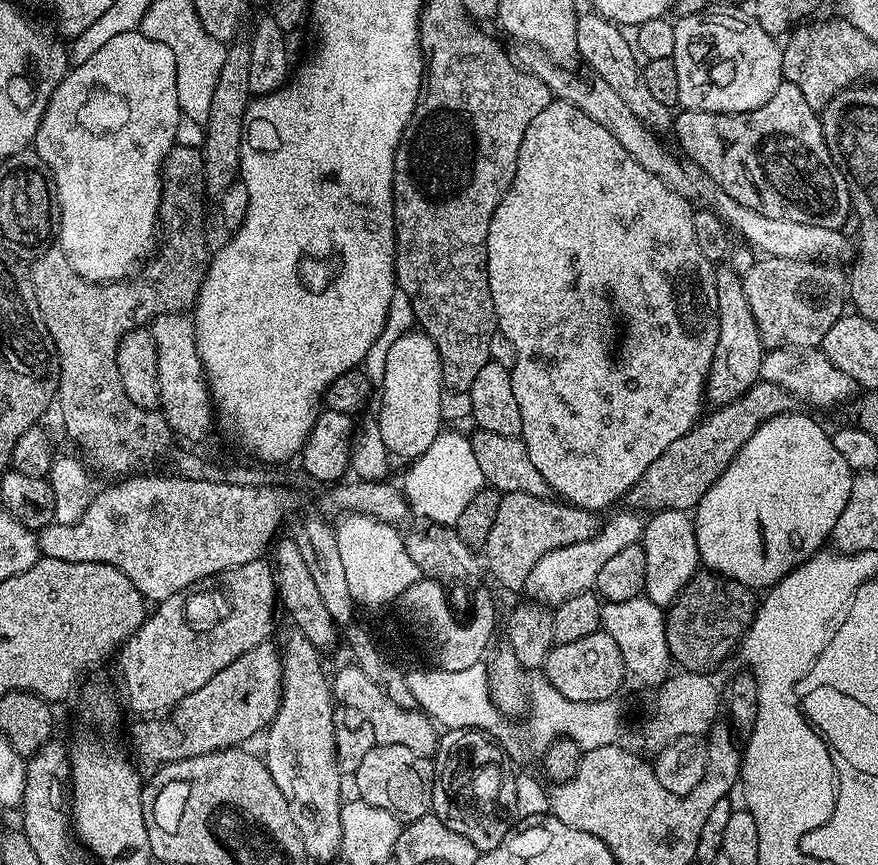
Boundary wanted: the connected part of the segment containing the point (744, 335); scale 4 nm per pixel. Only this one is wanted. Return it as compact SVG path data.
M726 262L716 268L714 290L718 290L718 346L714 346L714 358L710 362L706 396L709 401L713 400L713 405L719 406L734 402L736 398L746 394L756 385L760 380L762 358L766 349L758 332L758 322L754 322L754 313L750 310L750 302L746 298L744 278L734 274L734 270Z

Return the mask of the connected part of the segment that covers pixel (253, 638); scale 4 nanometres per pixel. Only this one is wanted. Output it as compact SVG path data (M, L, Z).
M261 558L254 562L246 562L242 566L232 569L227 573L228 580L228 600L223 616L217 625L208 632L202 632L189 626L185 618L186 601L191 589L183 588L170 597L157 603L157 608L153 614L145 619L133 632L126 642L126 655L133 660L140 660L144 664L144 714L150 714L160 708L173 707L178 701L194 693L201 686L206 686L218 670L225 666L230 666L234 658L242 658L246 650L254 650L254 646L265 643L272 632L272 619L276 616L276 606L278 610L278 591L276 587L276 574L271 563L267 564L267 559Z

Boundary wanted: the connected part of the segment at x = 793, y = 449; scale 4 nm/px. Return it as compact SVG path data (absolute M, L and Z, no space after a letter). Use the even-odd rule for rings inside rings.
M793 410L762 422L762 426L758 426L758 430L754 430L754 434L750 434L750 438L744 443L742 450L738 450L734 462L730 462L730 466L726 466L726 470L718 478L718 482L714 482L714 486L710 486L710 490L706 490L706 494L694 510L700 564L707 571L716 572L734 582L745 584L746 587L753 590L767 590L773 584L779 584L780 579L787 572L793 572L799 564L809 560L825 547L826 541L831 537L834 526L838 522L838 514L842 514L842 510L846 510L846 502L850 498L853 479L854 471L847 464L842 454L838 454L838 451L834 448L831 435L827 431L824 433L824 428L818 421L803 416L799 410Z

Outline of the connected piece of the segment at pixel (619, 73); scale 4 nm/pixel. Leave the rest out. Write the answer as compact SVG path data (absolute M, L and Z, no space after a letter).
M588 10L585 16L584 13L577 15L576 43L579 55L582 60L584 56L585 62L593 67L591 69L595 75L601 76L606 82L606 86L610 86L610 90L614 90L614 94L618 94L618 98L622 98L622 102L626 102L626 106L630 106L630 114L634 114L634 118L642 121L647 128L664 134L667 128L669 131L673 127L673 109L662 106L662 102L656 101L650 94L633 41L629 37L627 40L620 32L623 32L621 25L613 24L611 20L595 11Z

